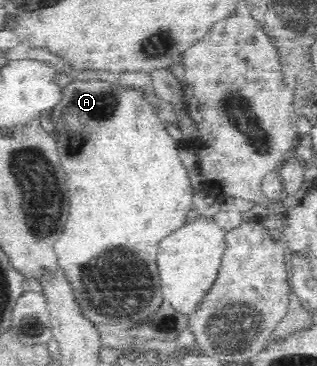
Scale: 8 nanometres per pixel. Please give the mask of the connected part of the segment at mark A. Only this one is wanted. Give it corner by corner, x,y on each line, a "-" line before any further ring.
76,79
62,89
61,96
60,103
50,114
58,134
60,161
66,173
70,173
70,215
58,243
54,245
56,259
62,276
72,287
84,319
103,334
129,337
136,325
146,323
158,313
164,301
156,267
158,243
186,225
190,209
194,215
195,192
190,187
189,171
179,158
183,143
169,135
165,123
158,118
140,88
122,86
114,79
105,82

